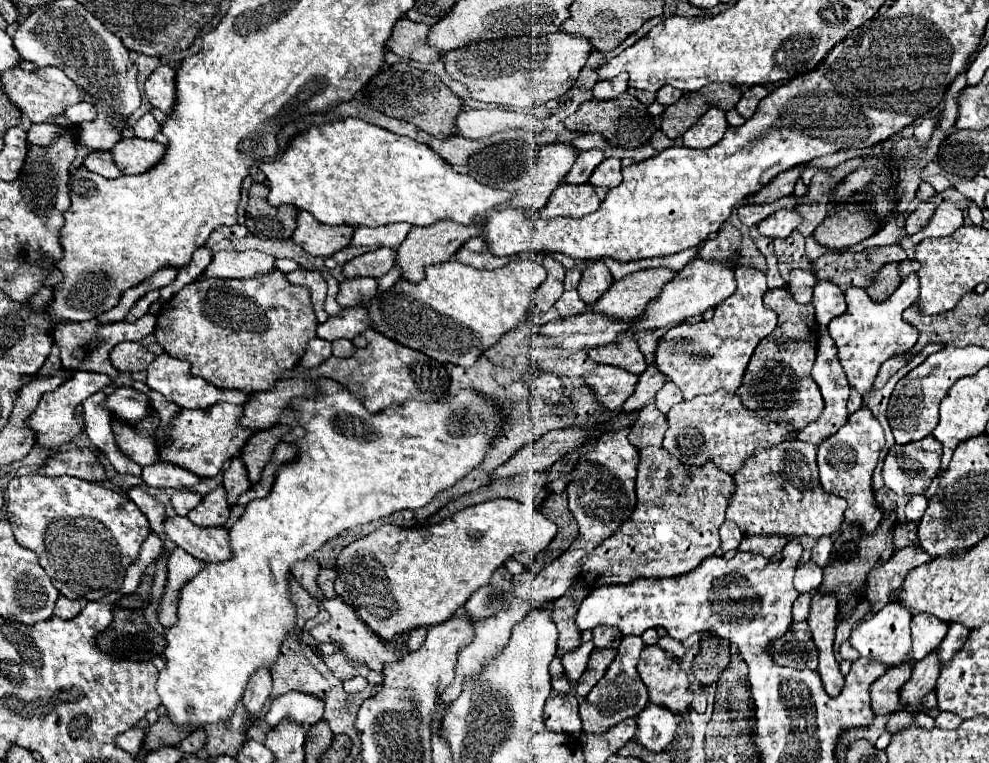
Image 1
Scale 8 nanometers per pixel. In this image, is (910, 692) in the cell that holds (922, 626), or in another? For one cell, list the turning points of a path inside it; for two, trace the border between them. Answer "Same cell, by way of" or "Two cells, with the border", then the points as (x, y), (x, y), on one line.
Two cells, with the border (915, 661), (920, 661), (921, 659), (924, 659), (927, 655), (932, 654), (932, 652), (936, 650)

